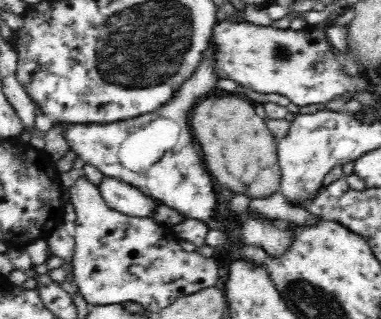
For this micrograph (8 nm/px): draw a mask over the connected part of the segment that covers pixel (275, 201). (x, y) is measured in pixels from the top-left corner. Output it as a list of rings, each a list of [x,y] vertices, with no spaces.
[[[274,193],[268,197],[252,198],[250,209],[266,213],[272,220],[290,221],[292,224],[314,223],[318,217],[290,202],[282,193]]]

